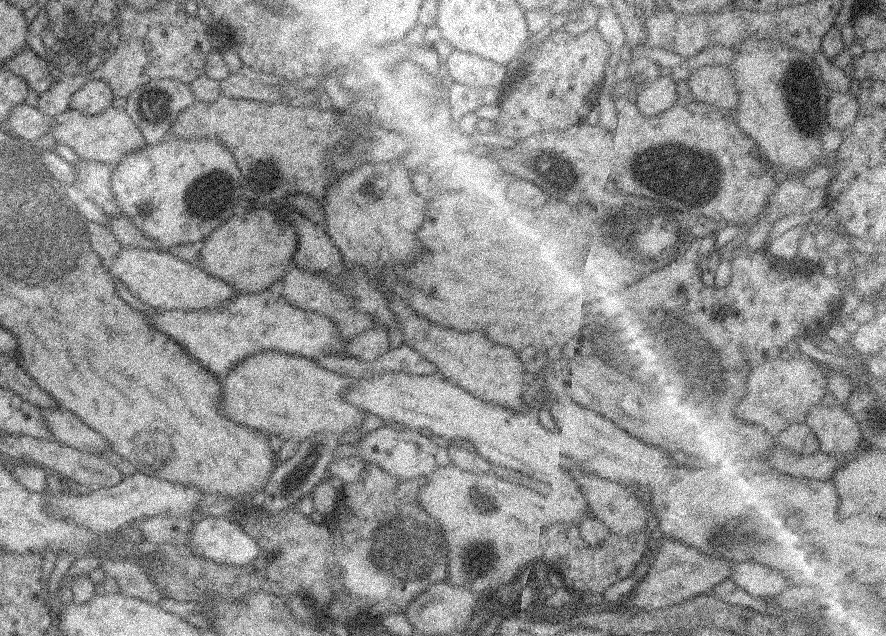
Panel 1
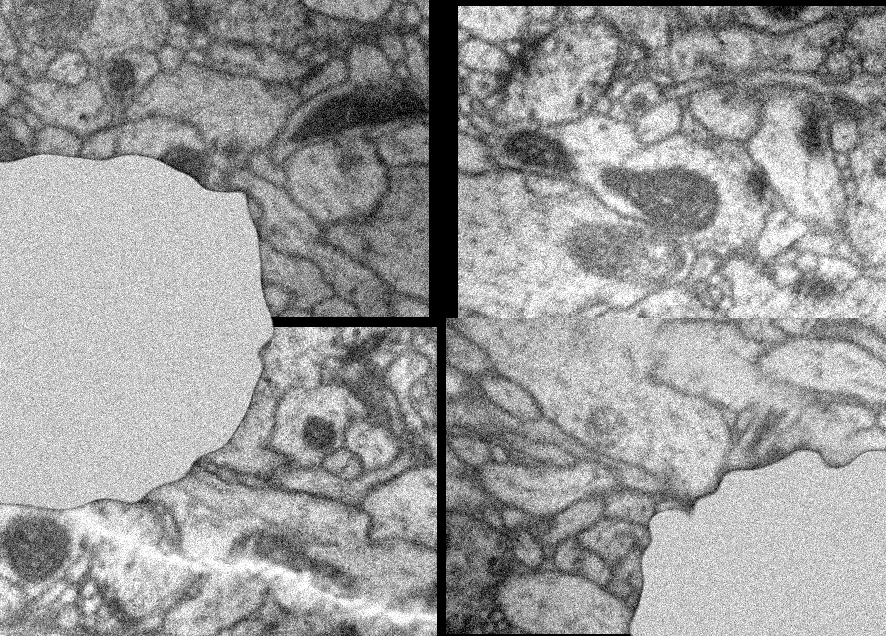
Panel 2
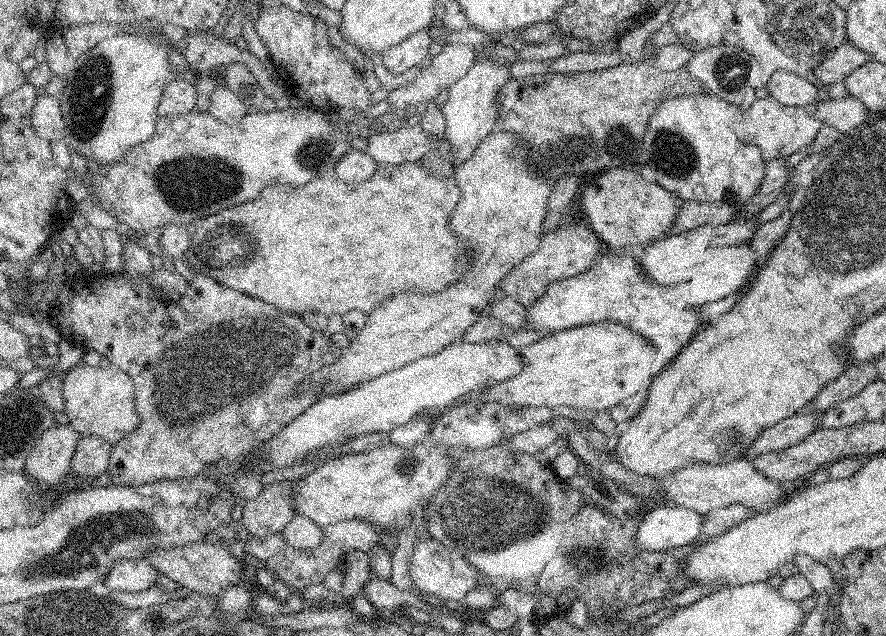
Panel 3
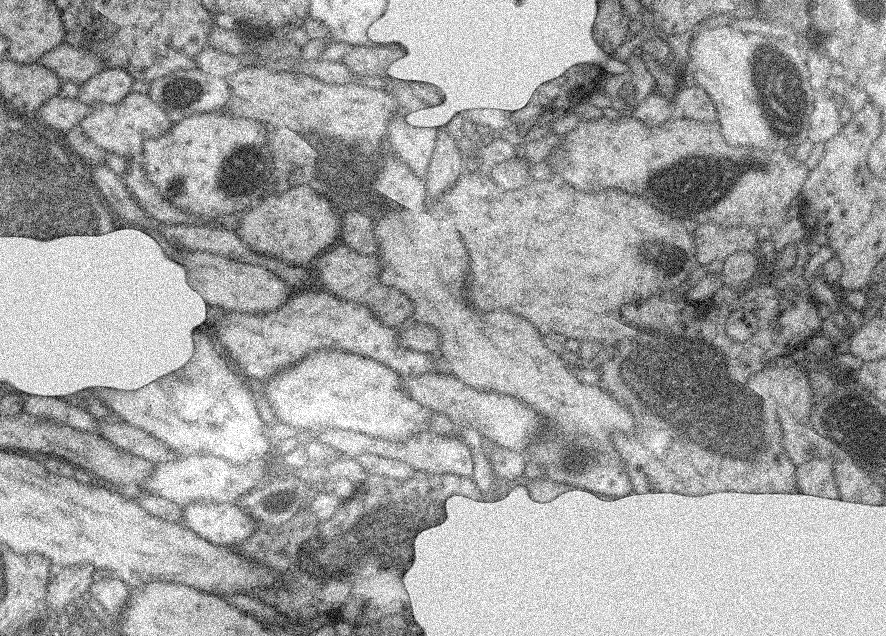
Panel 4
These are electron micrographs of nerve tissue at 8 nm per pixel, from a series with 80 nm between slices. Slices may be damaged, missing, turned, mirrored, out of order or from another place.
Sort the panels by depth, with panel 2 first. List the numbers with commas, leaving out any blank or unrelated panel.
2, 1, 3, 4

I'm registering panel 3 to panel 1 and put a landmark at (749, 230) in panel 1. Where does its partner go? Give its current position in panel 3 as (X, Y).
(140, 240)

